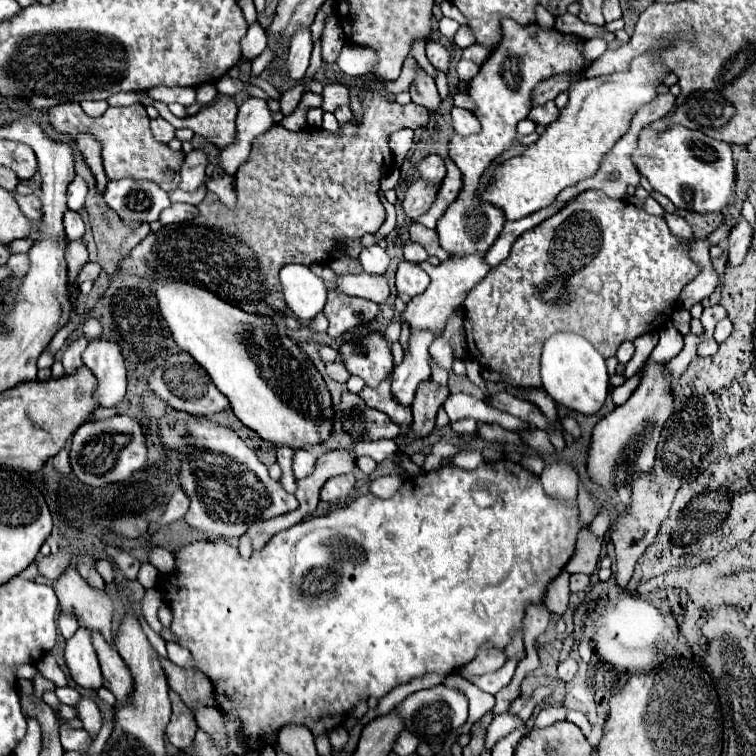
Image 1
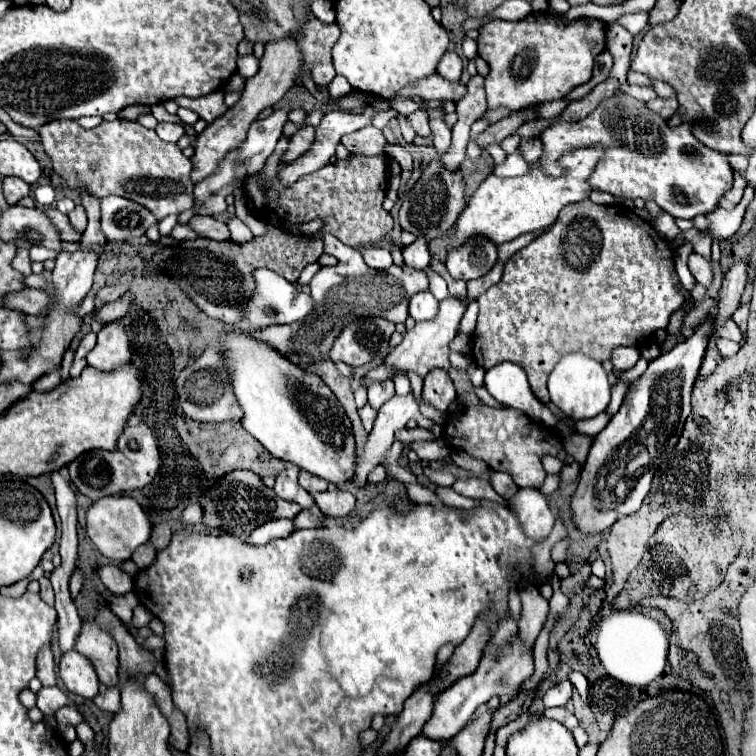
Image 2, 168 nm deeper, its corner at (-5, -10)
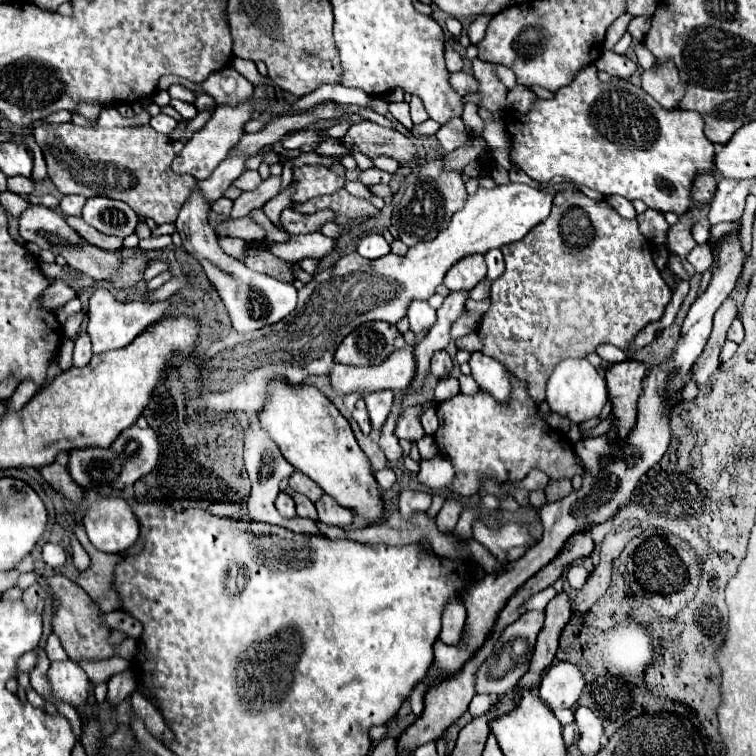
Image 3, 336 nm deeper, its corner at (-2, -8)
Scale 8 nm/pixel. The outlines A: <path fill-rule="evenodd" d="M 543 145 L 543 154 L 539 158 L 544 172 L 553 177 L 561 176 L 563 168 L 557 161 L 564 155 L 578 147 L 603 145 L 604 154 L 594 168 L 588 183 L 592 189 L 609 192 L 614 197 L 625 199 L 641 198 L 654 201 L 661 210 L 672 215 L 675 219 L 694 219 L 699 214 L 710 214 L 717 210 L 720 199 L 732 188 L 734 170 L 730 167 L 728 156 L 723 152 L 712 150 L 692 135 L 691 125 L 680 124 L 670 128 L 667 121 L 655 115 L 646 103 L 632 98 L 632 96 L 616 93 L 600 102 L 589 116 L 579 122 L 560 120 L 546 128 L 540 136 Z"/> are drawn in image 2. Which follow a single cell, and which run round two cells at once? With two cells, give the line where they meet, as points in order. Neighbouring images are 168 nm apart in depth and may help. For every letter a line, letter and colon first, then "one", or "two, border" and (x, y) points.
A: one

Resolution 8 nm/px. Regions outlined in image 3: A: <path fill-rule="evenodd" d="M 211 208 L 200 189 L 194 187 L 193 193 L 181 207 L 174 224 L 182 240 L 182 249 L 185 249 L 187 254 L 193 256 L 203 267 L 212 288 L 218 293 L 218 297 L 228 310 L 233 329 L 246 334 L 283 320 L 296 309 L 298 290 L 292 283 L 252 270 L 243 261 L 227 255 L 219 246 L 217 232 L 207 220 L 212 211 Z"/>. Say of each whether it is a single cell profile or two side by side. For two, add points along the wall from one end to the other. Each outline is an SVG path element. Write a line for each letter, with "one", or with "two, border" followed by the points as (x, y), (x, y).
A: one

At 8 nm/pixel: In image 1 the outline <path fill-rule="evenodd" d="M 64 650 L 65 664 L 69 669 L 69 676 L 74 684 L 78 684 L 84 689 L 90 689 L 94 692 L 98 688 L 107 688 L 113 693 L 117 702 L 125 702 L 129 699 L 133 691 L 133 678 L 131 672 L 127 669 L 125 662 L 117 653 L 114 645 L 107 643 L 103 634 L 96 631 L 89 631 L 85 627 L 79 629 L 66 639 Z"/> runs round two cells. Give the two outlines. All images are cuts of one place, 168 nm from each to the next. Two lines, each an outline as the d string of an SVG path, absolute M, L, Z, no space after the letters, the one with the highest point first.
M85 627L79 629L66 639L64 650L65 664L69 669L69 676L74 684L94 692L103 687L98 657L91 643L91 631Z
M91 631L91 643L98 657L103 687L113 693L117 702L125 702L133 691L133 678L114 645L107 643L103 634Z

